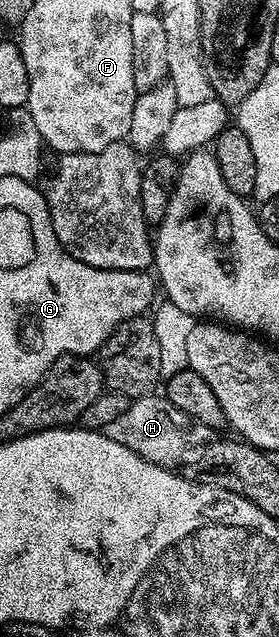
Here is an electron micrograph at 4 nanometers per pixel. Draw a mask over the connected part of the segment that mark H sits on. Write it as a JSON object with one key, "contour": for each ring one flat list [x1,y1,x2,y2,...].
{"contour":[[159,393,132,399,129,409,125,409,121,417,109,421,105,433,113,441,117,441,117,445,125,445,125,449,133,449,133,453,137,453,145,461,168,469,178,468,179,462,182,464,213,435,212,428,190,419,181,409,177,409,177,405,173,405]]}

